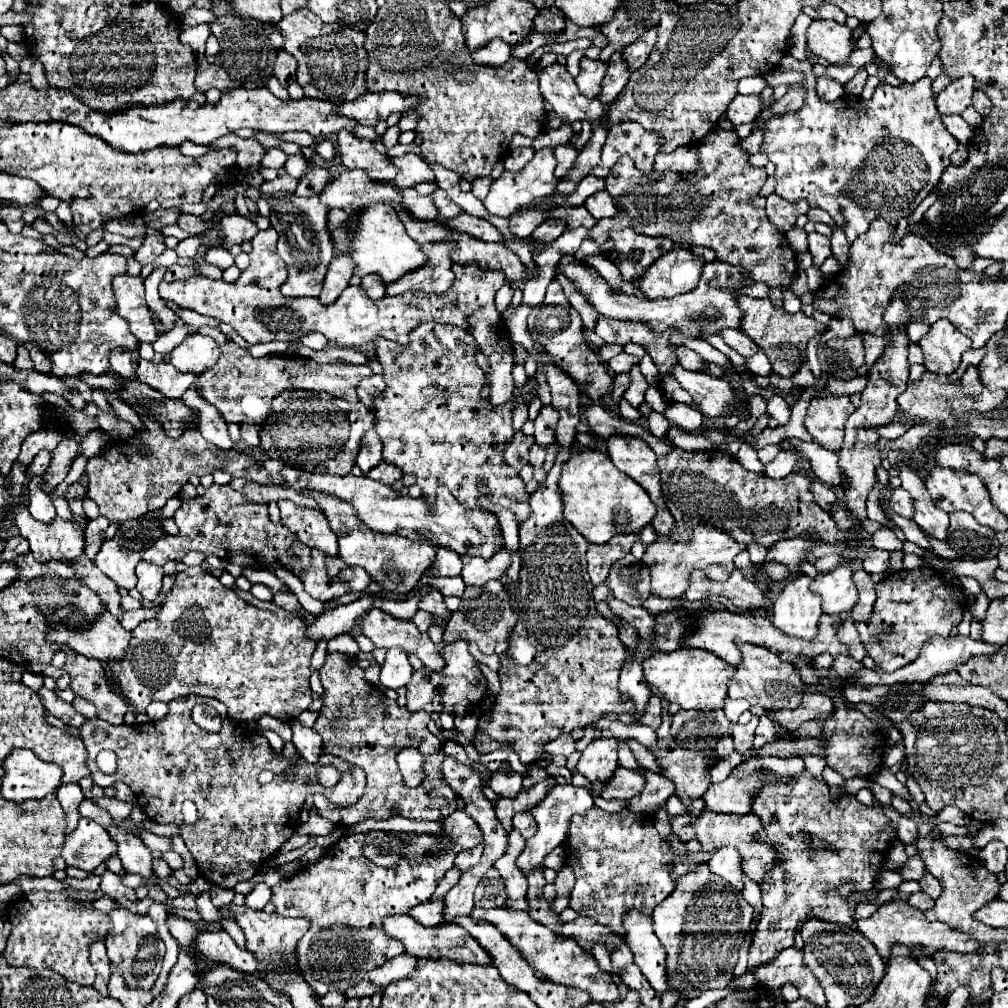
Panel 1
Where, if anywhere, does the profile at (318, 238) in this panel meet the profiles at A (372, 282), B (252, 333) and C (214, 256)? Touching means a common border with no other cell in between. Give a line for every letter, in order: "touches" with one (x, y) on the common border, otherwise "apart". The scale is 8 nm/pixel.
A: apart
B: touches (287, 270)
C: apart

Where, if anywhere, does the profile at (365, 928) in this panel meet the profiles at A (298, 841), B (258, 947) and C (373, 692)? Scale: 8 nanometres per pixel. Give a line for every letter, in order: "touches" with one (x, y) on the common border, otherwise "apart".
A: apart
B: touches (301, 937)
C: touches (450, 813)

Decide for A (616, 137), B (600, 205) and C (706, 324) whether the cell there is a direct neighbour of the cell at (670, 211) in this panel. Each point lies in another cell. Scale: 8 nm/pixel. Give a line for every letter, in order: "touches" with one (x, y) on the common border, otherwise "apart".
A: touches (632, 161)
B: touches (614, 206)
C: touches (736, 265)

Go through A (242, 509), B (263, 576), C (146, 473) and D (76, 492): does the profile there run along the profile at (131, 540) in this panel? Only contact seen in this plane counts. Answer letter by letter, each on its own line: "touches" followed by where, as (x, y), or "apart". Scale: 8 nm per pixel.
A: touches (150, 544)
B: apart
C: touches (131, 519)
D: apart

